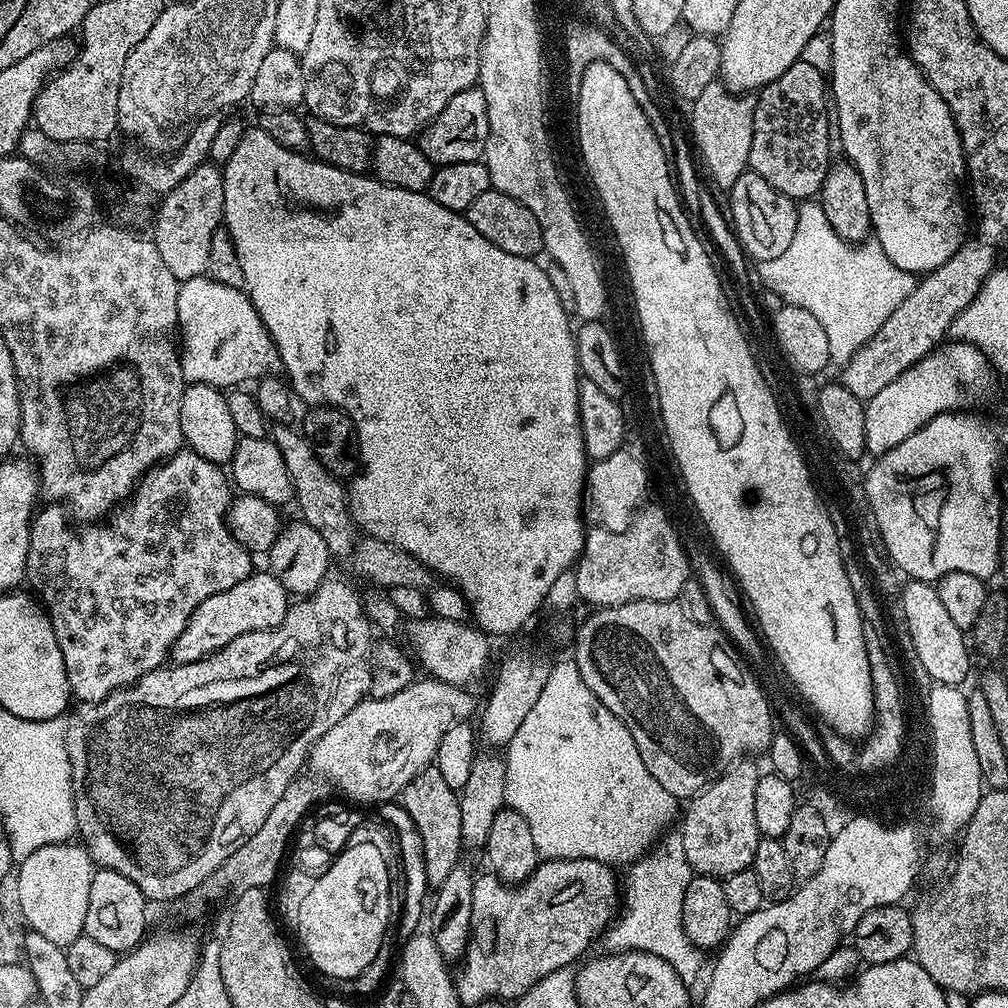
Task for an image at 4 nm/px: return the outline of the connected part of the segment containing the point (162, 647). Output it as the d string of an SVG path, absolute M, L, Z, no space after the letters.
M184 446L173 456L161 460L156 467L148 469L140 477L140 483L137 484L131 496L123 501L103 522L88 522L83 526L77 526L70 519L69 513L56 502L44 506L48 508L41 507L33 515L30 550L26 554L24 574L27 583L29 585L32 583L31 591L42 601L48 619L52 622L52 629L58 638L58 646L62 650L62 662L66 666L68 690L75 699L77 696L77 701L93 704L106 698L112 692L117 692L119 688L125 688L128 684L138 682L138 678L150 674L155 668L165 667L166 661L172 655L172 647L178 634L182 634L182 630L186 630L190 614L194 614L194 610L198 610L198 606L202 606L202 602L206 602L206 598L210 598L222 590L230 590L230 586L234 586L247 576L252 575L254 571L253 553L249 552L247 548L243 548L228 528L226 519L228 505L232 503L233 499L234 492L230 487L230 480L225 469L219 464L202 458L202 454L193 452L191 448Z

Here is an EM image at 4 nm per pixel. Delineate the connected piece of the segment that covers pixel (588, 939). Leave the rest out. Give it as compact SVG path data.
M578 858L537 863L535 870L515 887L491 874L477 875L472 882L474 902L470 902L468 945L459 965L460 973L454 976L457 1001L461 1005L476 1006L483 1005L485 1000L515 1002L550 973L575 965L585 955L583 952L588 946L603 937L608 925L618 915L622 904L622 884L612 872L615 871L607 864Z

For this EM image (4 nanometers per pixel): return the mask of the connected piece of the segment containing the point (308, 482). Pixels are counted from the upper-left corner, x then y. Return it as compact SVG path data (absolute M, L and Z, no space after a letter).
M278 424L271 429L270 439L282 450L282 462L286 462L286 470L290 473L290 482L294 493L294 504L300 507L299 515L318 534L322 534L322 542L326 542L329 553L333 557L351 557L358 543L356 521L352 519L352 511L348 508L348 493L345 485L337 477L332 476L322 462L314 454L310 442L303 431L292 429L288 424Z

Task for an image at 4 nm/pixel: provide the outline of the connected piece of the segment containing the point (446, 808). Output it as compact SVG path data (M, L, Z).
M429 766L423 768L406 786L401 790L398 803L401 808L410 814L410 822L418 830L418 838L422 842L422 862L426 870L426 878L429 885L439 886L446 882L450 870L454 870L461 861L462 849L462 806L457 789L452 788L442 778L442 774L435 768Z

